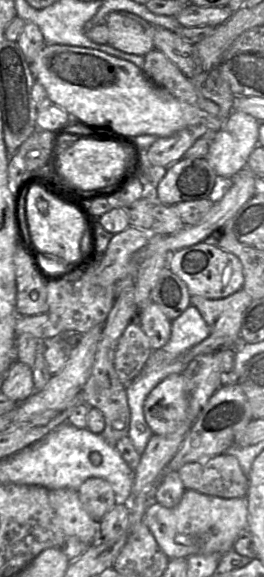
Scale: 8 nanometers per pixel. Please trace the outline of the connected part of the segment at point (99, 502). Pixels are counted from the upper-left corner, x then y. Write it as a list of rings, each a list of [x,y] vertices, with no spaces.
[[[102,478],[85,480],[78,488],[78,495],[88,515],[97,523],[117,503],[112,486]]]

